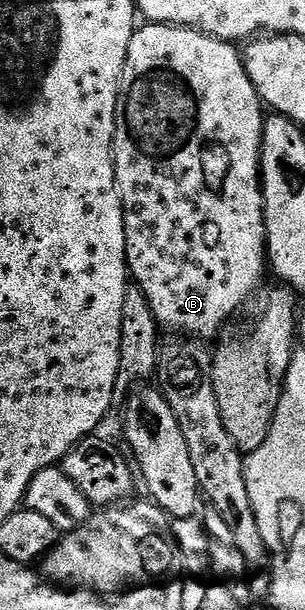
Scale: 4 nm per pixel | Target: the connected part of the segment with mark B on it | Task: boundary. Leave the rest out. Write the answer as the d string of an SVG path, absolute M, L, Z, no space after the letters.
M169 23L138 26L129 42L117 98L113 164L117 174L117 192L121 194L125 214L125 261L129 264L132 282L146 297L161 329L173 331L169 333L176 333L181 337L196 337L202 341L213 338L216 340L226 330L227 324L234 318L232 315L253 294L258 294L257 286L260 285L265 271L267 275L265 198L261 192L261 134L267 115L255 85L251 85L251 77L247 77L242 52L236 51L237 49L232 43L224 43L190 27L173 27Z

